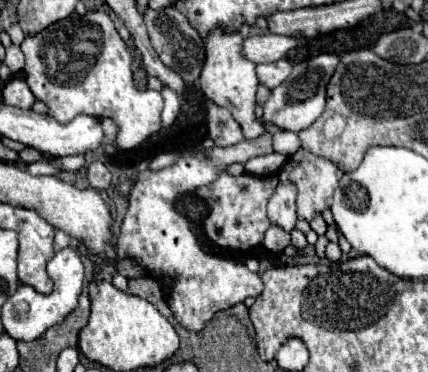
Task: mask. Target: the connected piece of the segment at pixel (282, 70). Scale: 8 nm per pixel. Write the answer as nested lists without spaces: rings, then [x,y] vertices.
[[[286,58],[270,64],[256,64],[258,80],[268,88],[276,88],[278,84],[282,84],[282,80],[286,80],[290,72],[292,72],[292,64]]]

